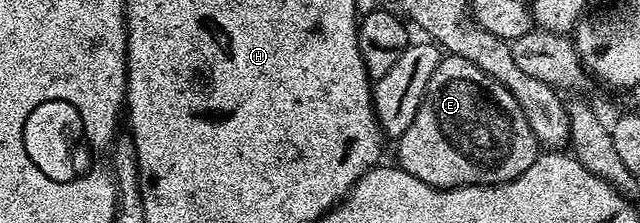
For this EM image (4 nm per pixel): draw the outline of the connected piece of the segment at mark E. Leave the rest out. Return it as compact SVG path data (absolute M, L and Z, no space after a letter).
M448 54L441 57L438 68L434 68L434 76L430 76L430 84L426 84L422 104L418 108L414 120L410 120L410 128L406 128L406 132L398 139L397 146L400 146L396 150L397 156L400 157L398 159L400 169L410 172L410 176L418 176L418 180L422 180L431 186L437 186L440 190L449 190L459 186L497 186L503 182L509 182L518 176L522 176L522 172L526 172L526 168L530 168L530 164L534 164L534 160L539 158L542 153L542 147L536 141L534 132L526 120L526 112L522 112L518 100L514 100L514 96L501 82L494 80L489 74L482 72L482 68L470 64L470 60L466 60L457 54Z

